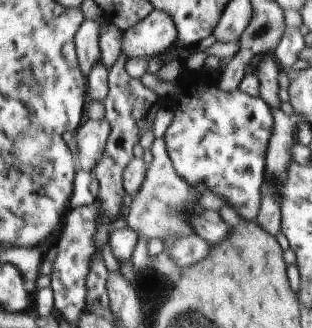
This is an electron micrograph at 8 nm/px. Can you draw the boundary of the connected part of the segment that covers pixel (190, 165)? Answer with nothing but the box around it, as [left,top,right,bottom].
[164,74,274,220]

